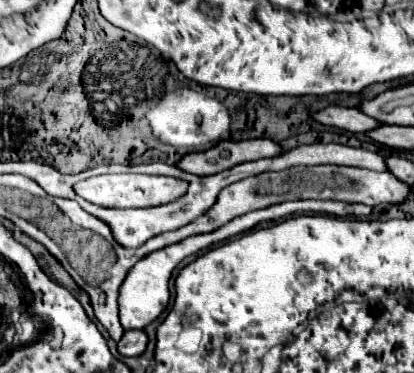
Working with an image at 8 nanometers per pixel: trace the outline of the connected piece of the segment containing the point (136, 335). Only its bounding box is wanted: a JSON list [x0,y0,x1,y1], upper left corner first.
[118,329,148,357]

